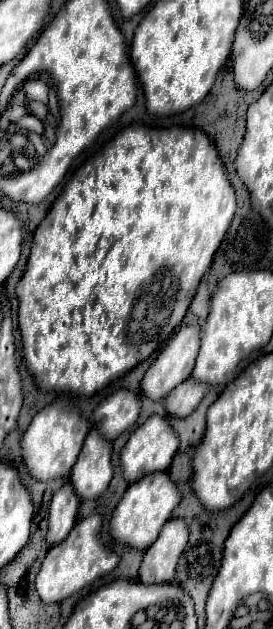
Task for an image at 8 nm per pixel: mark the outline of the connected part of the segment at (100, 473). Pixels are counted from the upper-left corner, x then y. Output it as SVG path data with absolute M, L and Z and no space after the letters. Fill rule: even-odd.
M91 429L77 457L77 463L73 465L69 481L73 483L79 499L97 499L109 487L111 477L111 445L97 429Z

